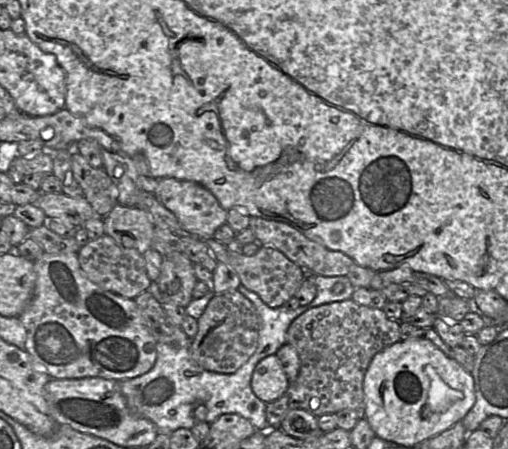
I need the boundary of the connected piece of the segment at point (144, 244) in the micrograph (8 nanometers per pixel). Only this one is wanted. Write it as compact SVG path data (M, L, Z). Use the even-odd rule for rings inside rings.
M116 204L115 207L103 218L105 234L109 235L114 241L125 248L137 250L141 255L151 249L151 242L155 225L151 217L138 207L127 207Z

